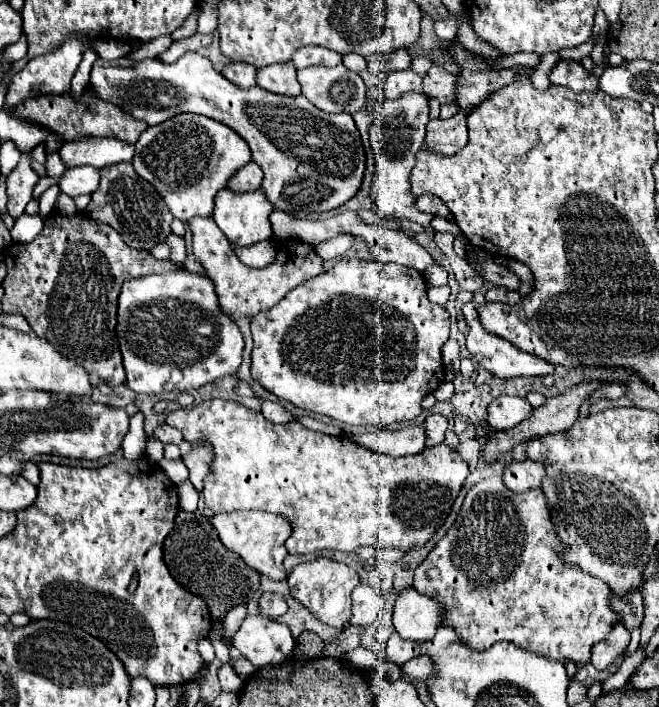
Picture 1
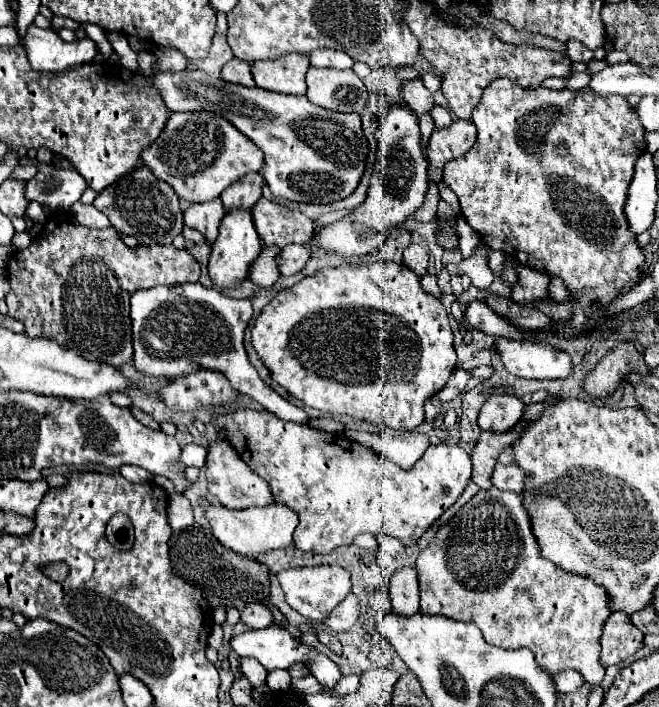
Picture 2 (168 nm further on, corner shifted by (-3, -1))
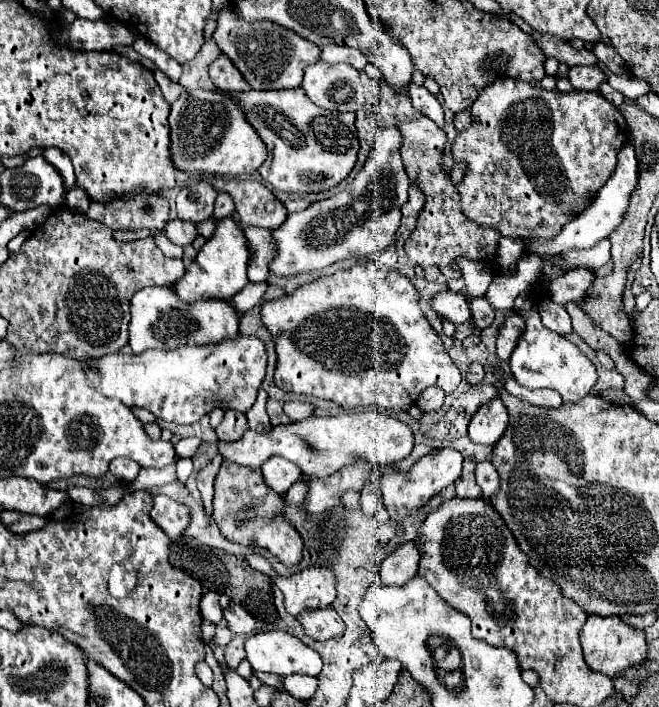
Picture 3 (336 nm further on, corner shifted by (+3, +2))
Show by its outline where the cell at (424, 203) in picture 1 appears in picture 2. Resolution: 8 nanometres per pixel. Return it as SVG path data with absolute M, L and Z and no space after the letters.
M454 120L442 130L434 130L428 144L428 176L434 184L442 180L442 168L448 160L464 156L476 142L476 126L472 120Z

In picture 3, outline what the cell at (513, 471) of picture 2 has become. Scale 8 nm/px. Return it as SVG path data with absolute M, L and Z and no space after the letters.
M482 461L476 465L476 481L484 497L494 497L500 491L500 477L490 461Z

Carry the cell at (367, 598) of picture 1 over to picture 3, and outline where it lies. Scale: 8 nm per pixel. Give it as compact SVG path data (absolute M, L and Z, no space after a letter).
M324 607L324 609L310 609L298 617L302 623L306 635L310 635L316 641L326 641L344 631L344 621L340 615L334 611L334 607Z

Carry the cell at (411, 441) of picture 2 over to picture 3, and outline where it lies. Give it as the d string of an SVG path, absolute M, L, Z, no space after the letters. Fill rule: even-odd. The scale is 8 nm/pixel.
M366 411L366 413L352 413L352 415L336 415L336 417L310 417L310 421L288 423L286 429L280 425L270 429L268 433L246 431L242 441L236 445L222 445L218 443L218 451L224 459L246 465L246 467L262 467L272 455L280 455L292 463L296 463L302 473L314 473L316 477L326 477L348 465L354 455L370 461L372 465L394 465L410 457L414 447L414 433L412 429L380 411ZM306 445L314 445L314 453L306 449Z

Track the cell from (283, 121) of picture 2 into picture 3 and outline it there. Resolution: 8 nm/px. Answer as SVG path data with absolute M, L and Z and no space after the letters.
M302 87L286 91L242 91L226 93L246 115L266 145L268 157L258 169L274 189L288 193L320 193L336 187L354 167L358 137L354 113L326 111L314 105Z

